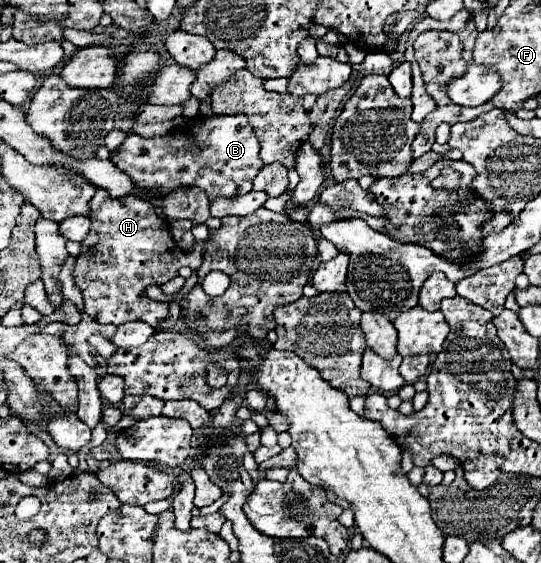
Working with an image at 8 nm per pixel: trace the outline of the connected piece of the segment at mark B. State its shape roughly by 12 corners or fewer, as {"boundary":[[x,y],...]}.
{"boundary":[[245,114],[129,134],[111,162],[141,188],[247,194],[263,168]]}

